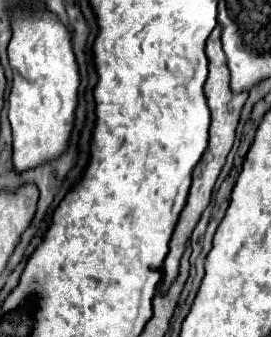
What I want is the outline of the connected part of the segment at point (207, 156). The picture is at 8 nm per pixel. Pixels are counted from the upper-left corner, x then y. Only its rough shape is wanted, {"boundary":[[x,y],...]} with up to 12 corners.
{"boundary":[[221,27],[207,39],[209,145],[193,169],[187,205],[169,241],[165,285],[209,205],[249,91],[235,95]]}

